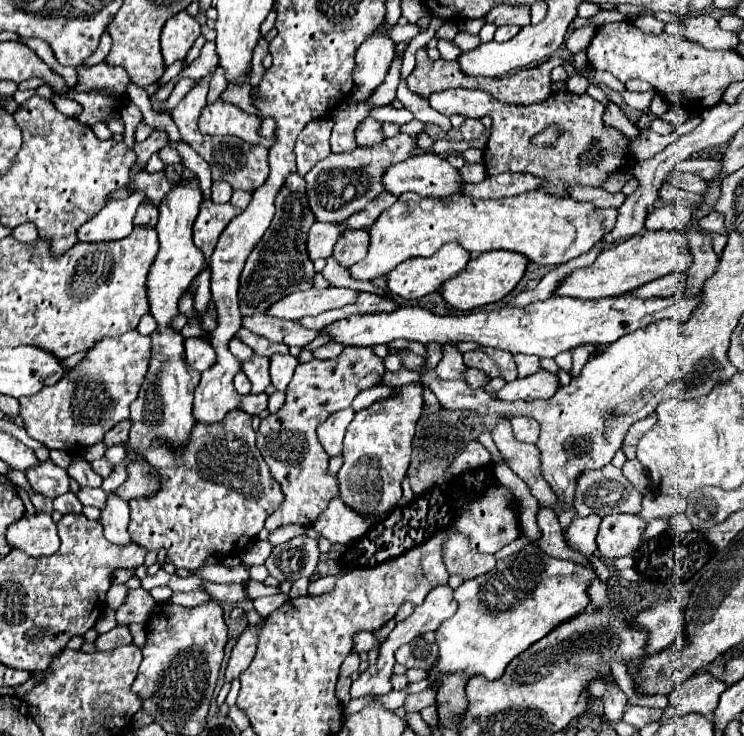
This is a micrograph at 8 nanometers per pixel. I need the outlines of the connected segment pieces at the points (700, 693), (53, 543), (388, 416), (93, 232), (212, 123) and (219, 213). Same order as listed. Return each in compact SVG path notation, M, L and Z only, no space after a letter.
M703 671L677 685L669 693L669 705L675 707L677 715L701 713L705 717L711 717L719 703L719 695L725 691L725 687L727 685L723 681Z
M47 513L25 515L7 529L7 541L31 557L53 555L59 549L57 527Z
M405 385L397 387L397 395L375 403L369 409L357 411L355 419L347 427L343 447L343 467L337 473L341 501L365 519L377 519L393 511L401 501L401 483L405 479L411 439L415 435L415 423L423 411L423 387Z
M133 193L123 201L113 201L105 205L95 219L77 229L79 241L117 241L133 231L133 217L141 205L143 193Z
M223 99L205 105L199 117L199 131L207 135L213 135L213 133L215 135L235 135L247 143L271 147L273 142L266 142L266 139L259 137L257 133L259 127L261 127L261 121L257 115L249 115L241 107L227 103Z
M211 199L203 201L203 207L199 209L199 217L195 219L193 239L195 239L197 247L205 253L207 261L209 261L213 249L215 249L215 243L217 243L219 235L227 227L229 219L233 219L237 213L239 213L239 209L233 207L231 203L217 205Z

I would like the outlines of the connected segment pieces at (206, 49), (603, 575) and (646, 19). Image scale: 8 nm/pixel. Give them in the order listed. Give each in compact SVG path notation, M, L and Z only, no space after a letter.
M207 41L201 49L201 55L189 67L185 67L178 78L191 77L191 79L199 79L199 77L205 77L211 71L215 71L217 65L219 65L219 55L215 51L215 43Z
M594 554L588 555L586 556L586 558L593 565L593 568L596 571L596 574L599 577L599 579L602 582L607 583L608 578L609 578L609 570L607 566L599 558L597 558Z
M641 15L641 17L635 19L633 25L639 27L641 31L645 31L645 33L653 33L653 35L659 35L659 33L663 31L663 27L665 27L665 23L661 23L661 21L655 19L653 15Z

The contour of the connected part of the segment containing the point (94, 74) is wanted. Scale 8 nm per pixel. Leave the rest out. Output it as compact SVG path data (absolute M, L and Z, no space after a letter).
M101 61L93 67L87 67L87 65L77 67L77 83L75 83L73 91L75 93L97 91L97 93L113 99L115 103L119 103L119 107L123 107L125 103L129 103L129 99L127 99L129 83L131 83L131 79L123 67L113 67L113 65Z

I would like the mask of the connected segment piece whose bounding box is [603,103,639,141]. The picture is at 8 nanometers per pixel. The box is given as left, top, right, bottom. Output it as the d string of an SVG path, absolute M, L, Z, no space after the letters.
M611 103L611 105L605 109L603 121L605 121L605 125L623 131L631 141L635 141L635 139L639 137L639 129L635 129L635 125L625 117L625 113L623 113L615 103Z

